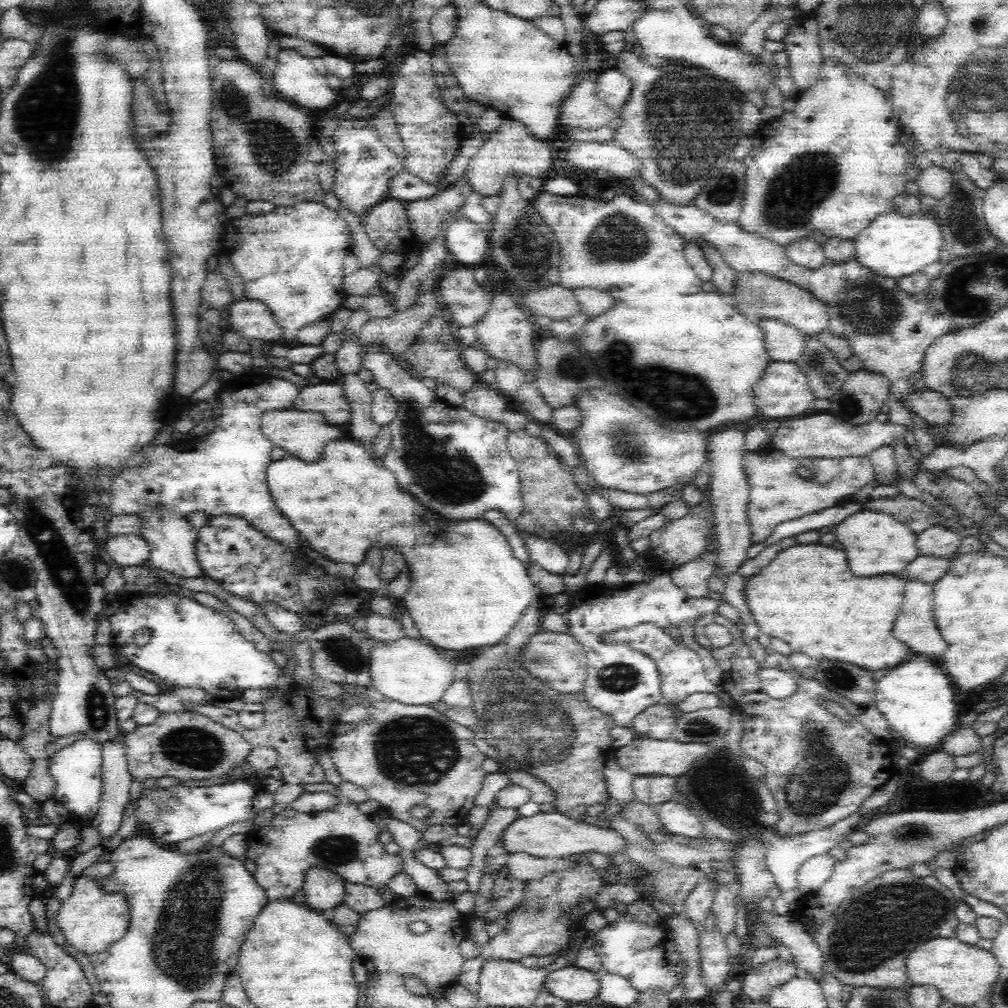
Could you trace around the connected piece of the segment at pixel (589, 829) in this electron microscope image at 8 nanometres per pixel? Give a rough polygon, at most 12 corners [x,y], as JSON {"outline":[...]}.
{"outline":[[560,813],[519,817],[500,841],[508,854],[575,859],[627,849],[614,829]]}

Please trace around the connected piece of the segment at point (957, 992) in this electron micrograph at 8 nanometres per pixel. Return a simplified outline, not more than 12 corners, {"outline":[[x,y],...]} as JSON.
{"outline":[[955,936],[909,953],[908,986],[962,1007],[990,1000],[991,951]]}

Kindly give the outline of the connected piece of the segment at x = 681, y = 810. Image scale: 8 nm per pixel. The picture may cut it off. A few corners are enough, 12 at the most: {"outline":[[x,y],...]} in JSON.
{"outline":[[676,802],[659,806],[666,834],[698,838],[702,821]]}

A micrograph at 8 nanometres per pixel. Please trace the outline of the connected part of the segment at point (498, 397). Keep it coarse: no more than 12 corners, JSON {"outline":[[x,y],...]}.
{"outline":[[489,385],[465,391],[462,405],[498,422],[506,412],[503,395]]}

